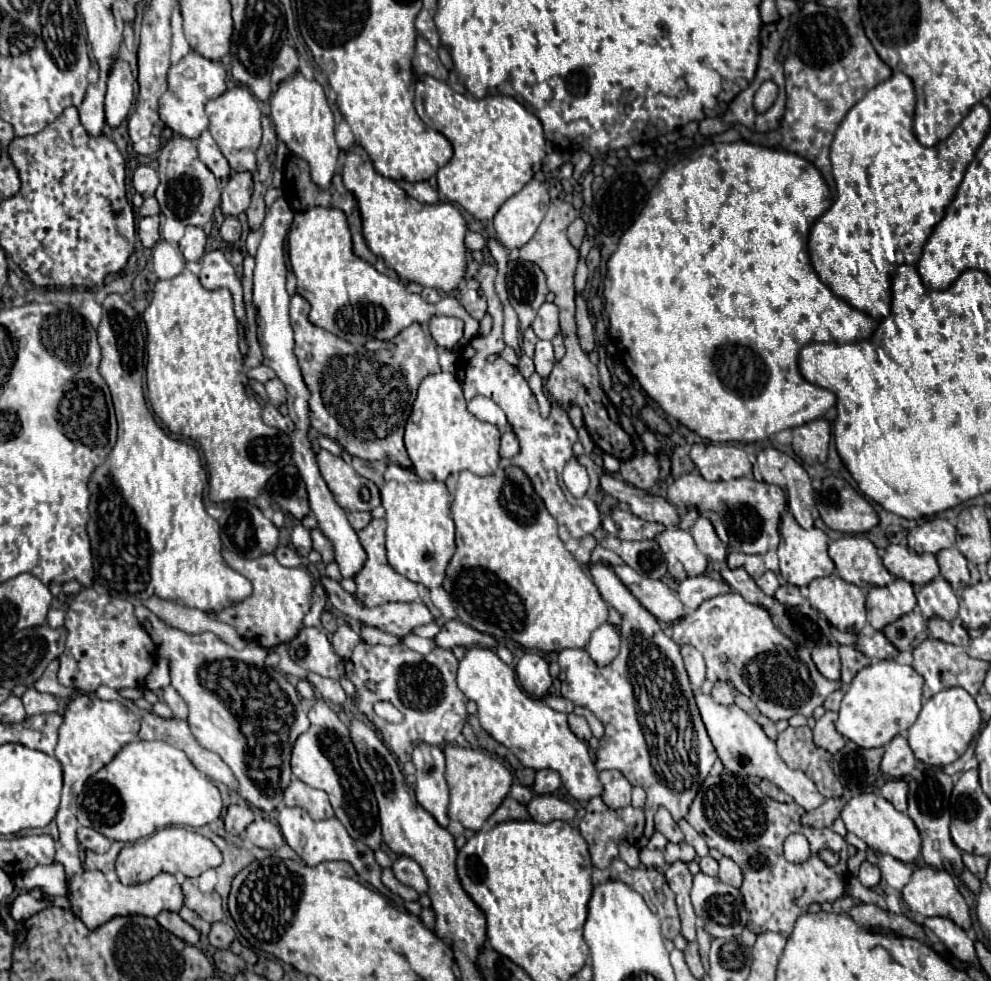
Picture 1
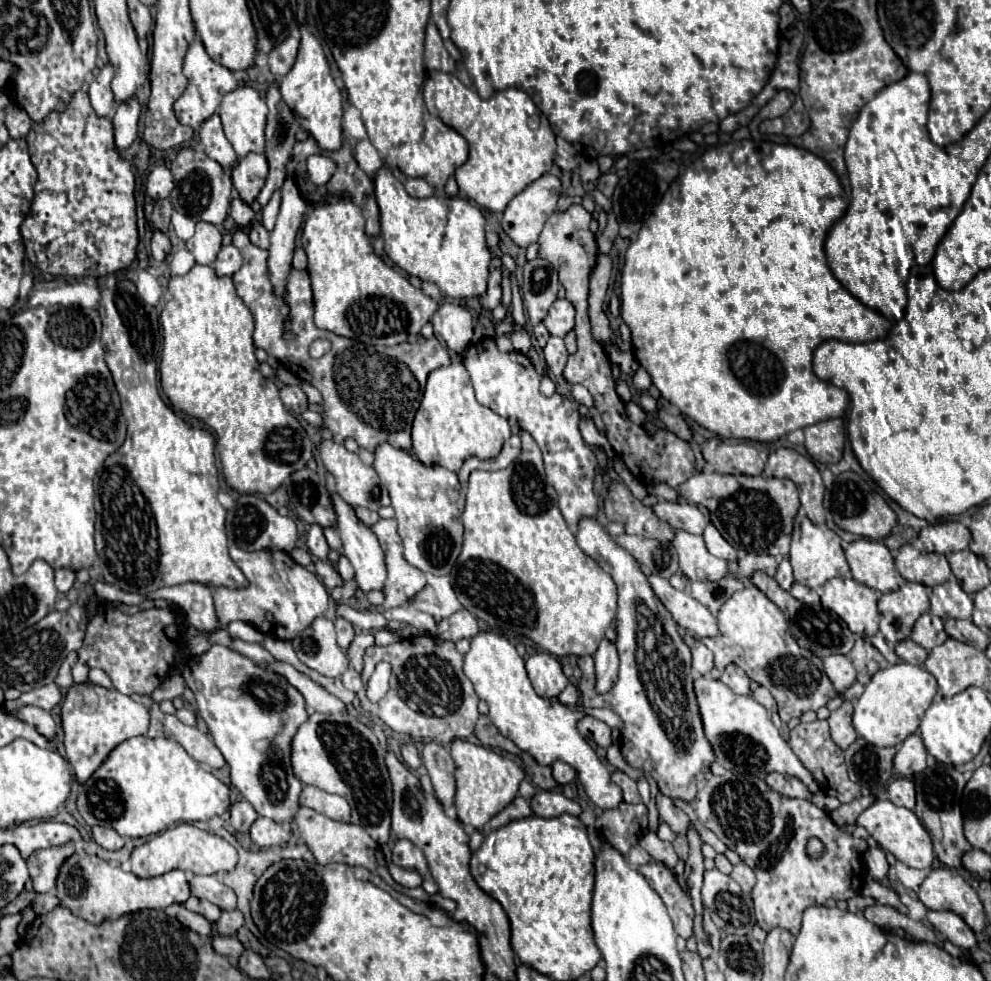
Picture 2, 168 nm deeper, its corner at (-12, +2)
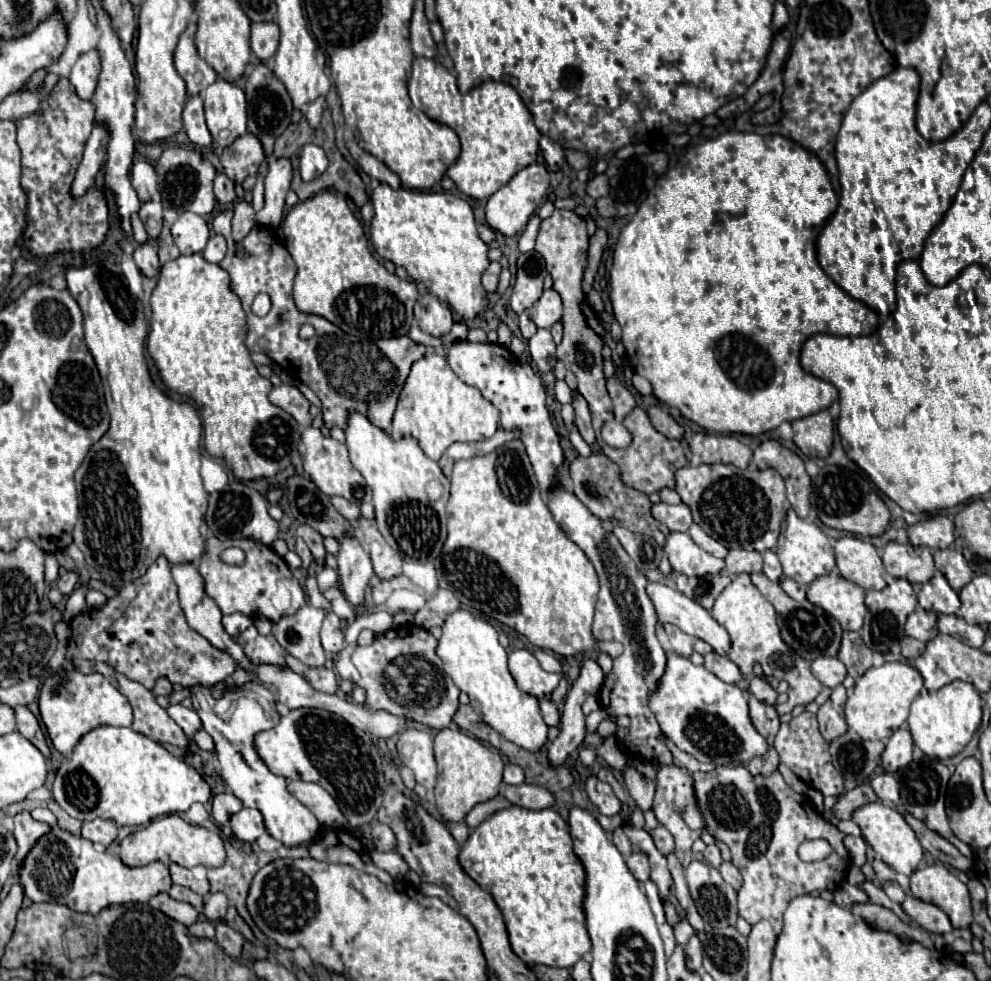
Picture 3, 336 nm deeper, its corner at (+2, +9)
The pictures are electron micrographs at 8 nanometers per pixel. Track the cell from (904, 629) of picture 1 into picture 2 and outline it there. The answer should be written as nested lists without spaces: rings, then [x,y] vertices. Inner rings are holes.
[[[925,613],[923,617],[919,617],[919,621],[915,623],[915,629],[911,633],[911,639],[915,643],[919,643],[921,647],[925,647],[927,651],[931,651],[933,647],[941,645],[943,641],[949,639],[949,635],[943,629],[943,621],[931,613]]]

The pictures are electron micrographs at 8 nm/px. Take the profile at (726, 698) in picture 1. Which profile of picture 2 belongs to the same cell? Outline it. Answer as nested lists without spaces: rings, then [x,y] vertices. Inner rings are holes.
[[[727,665],[725,671],[723,671],[723,675],[721,675],[721,681],[723,681],[725,685],[729,685],[729,687],[731,687],[735,693],[739,693],[739,695],[749,695],[749,693],[751,693],[751,689],[749,689],[751,679],[749,679],[747,673],[743,673],[743,669],[739,669],[737,665]]]

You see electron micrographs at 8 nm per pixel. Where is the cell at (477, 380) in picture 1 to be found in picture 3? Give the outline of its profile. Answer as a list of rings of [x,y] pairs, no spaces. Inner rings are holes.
[[[469,340],[453,342],[447,352],[447,362],[451,370],[469,386],[477,388],[485,400],[489,400],[501,414],[501,426],[511,432],[521,432],[521,442],[525,444],[527,456],[533,464],[533,470],[537,474],[537,482],[541,492],[547,496],[553,488],[561,486],[559,468],[565,462],[563,446],[559,440],[557,430],[551,424],[551,416],[545,404],[545,388],[541,384],[541,378],[533,372],[529,364],[521,364],[519,358],[501,344],[473,344]]]

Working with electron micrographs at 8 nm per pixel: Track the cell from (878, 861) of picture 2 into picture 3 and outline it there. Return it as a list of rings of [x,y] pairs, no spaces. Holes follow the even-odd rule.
[[[845,836],[845,848],[849,850],[851,858],[853,858],[853,864],[855,866],[863,866],[867,862],[867,856],[865,856],[865,850],[867,850],[867,844],[863,838],[855,838],[855,836]]]

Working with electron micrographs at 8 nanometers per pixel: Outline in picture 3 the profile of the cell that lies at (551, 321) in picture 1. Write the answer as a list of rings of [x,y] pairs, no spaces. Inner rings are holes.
[[[545,290],[543,296],[531,306],[531,316],[537,328],[551,328],[563,316],[563,304],[555,290]]]

